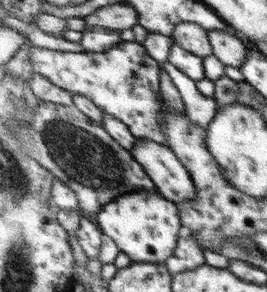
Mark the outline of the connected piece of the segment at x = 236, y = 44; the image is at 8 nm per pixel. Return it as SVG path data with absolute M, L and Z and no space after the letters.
M211 30L210 32L216 56L226 65L242 68L250 57L250 49L246 48L246 44L234 33L224 30Z

